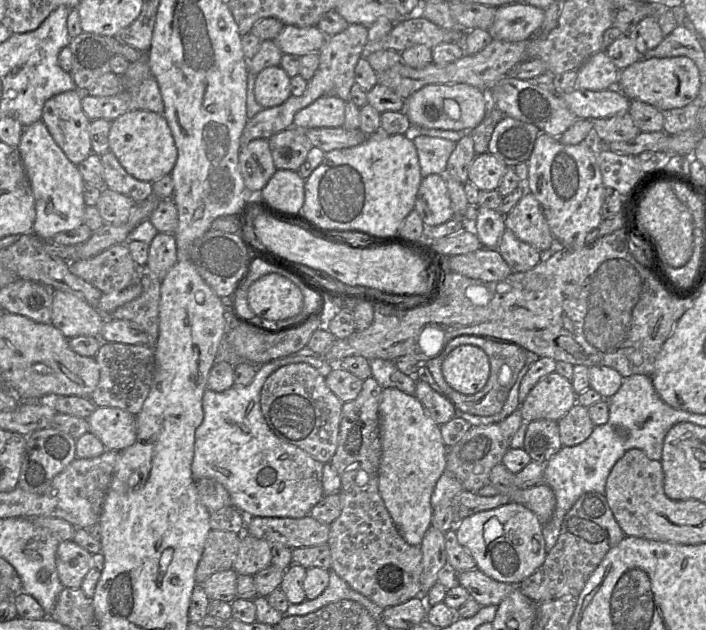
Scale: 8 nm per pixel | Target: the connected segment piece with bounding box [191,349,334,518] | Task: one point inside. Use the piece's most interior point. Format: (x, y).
(265, 476)

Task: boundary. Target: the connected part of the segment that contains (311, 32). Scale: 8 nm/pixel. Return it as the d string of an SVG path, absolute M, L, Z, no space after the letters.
M286 25L273 41L283 54L301 57L312 52L319 52L327 38L316 26Z

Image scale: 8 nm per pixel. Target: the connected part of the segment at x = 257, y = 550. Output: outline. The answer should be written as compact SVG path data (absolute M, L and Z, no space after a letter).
M213 530L208 533L201 559L196 569L196 582L203 583L212 574L233 568L239 575L254 575L271 565L271 544L247 533Z

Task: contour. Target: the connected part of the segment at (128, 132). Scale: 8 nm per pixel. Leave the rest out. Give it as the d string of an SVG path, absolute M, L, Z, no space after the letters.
M146 110L128 111L111 122L109 148L130 175L150 183L171 175L178 157L178 150L164 115Z

